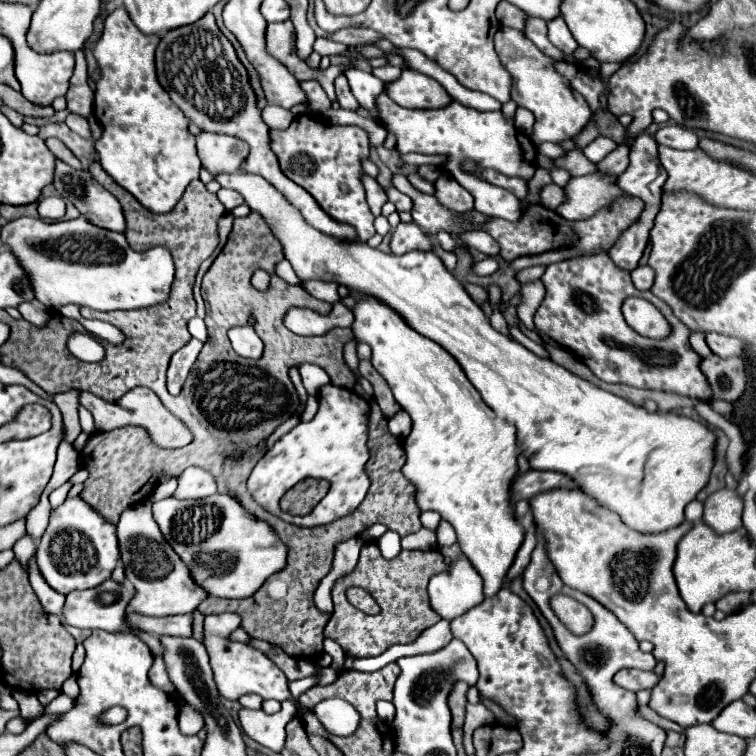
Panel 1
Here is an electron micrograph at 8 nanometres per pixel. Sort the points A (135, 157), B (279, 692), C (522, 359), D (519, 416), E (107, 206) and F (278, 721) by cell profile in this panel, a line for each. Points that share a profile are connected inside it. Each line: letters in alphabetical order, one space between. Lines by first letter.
A
B
C D
E
F

